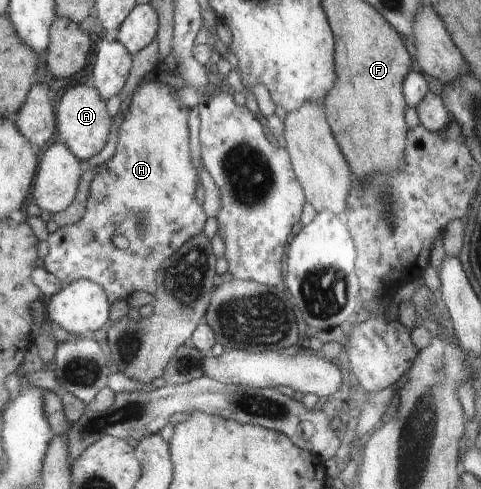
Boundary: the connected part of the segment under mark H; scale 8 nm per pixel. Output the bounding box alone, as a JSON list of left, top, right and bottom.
[44,78,207,302]

